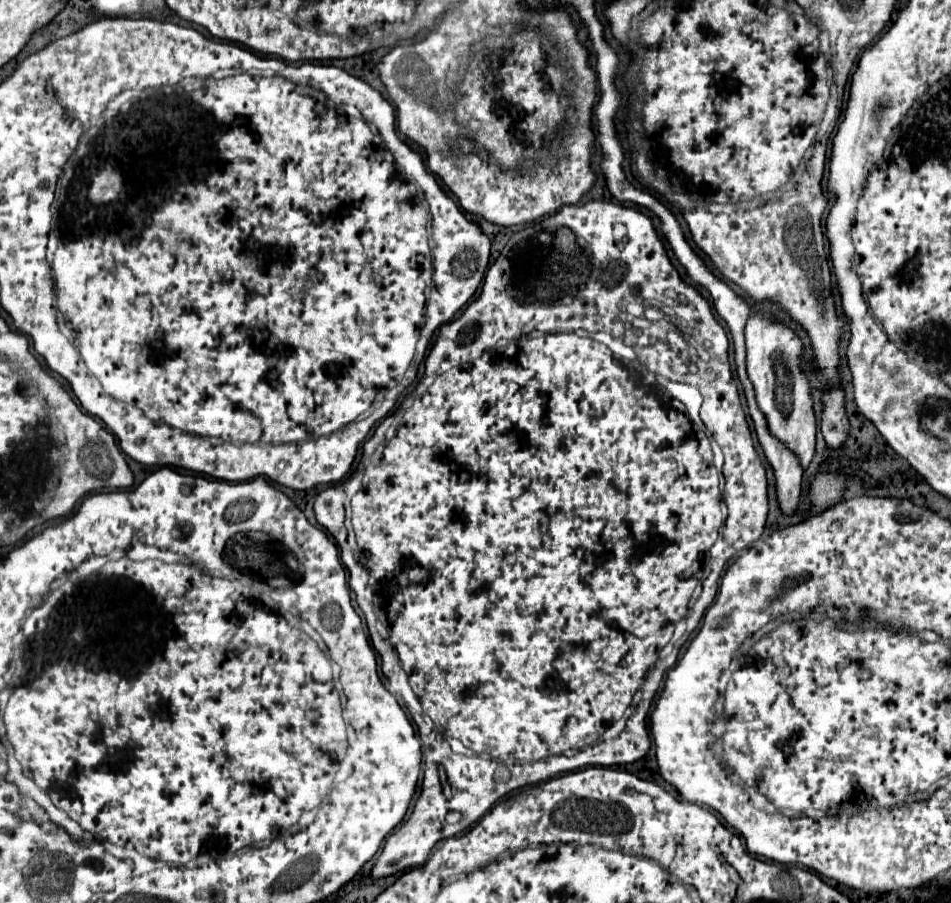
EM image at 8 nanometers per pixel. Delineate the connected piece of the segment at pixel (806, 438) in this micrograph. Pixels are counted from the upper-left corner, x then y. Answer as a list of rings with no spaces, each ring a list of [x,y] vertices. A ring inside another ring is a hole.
[[[762,313],[748,319],[744,335],[748,379],[754,385],[756,403],[766,415],[768,431],[770,435],[774,435],[774,439],[780,439],[782,443],[786,443],[786,447],[790,447],[790,451],[794,451],[794,455],[798,455],[802,469],[808,469],[816,443],[816,419],[812,411],[808,377],[800,369],[804,345],[790,327],[774,323],[768,315]]]

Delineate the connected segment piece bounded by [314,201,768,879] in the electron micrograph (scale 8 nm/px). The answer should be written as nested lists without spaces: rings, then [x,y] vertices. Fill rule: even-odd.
[[[590,201],[590,203],[584,203],[584,205],[572,205],[572,207],[562,207],[562,211],[558,211],[558,213],[554,213],[554,215],[550,215],[550,217],[546,217],[546,219],[540,219],[538,223],[534,223],[534,225],[530,225],[530,227],[526,227],[526,229],[522,229],[522,231],[518,231],[518,233],[514,233],[512,237],[510,237],[510,241],[504,245],[504,249],[502,249],[502,253],[500,253],[500,257],[496,259],[496,263],[488,269],[488,273],[486,273],[486,279],[484,279],[484,285],[482,285],[482,293],[480,293],[480,297],[476,299],[476,301],[472,301],[468,307],[466,307],[466,311],[458,317],[458,319],[454,319],[454,321],[450,321],[450,323],[446,323],[442,329],[440,329],[440,333],[438,333],[438,339],[436,339],[436,345],[432,347],[432,351],[430,351],[430,355],[428,355],[428,359],[426,359],[426,375],[434,375],[436,373],[436,369],[440,367],[440,365],[452,365],[448,371],[444,371],[442,375],[438,375],[436,379],[434,379],[434,383],[424,391],[424,395],[420,395],[420,397],[416,397],[414,399],[414,403],[410,405],[410,409],[402,415],[402,423],[396,427],[396,433],[390,437],[390,439],[386,439],[386,443],[382,443],[382,447],[378,447],[378,451],[370,457],[370,463],[368,463],[368,467],[366,467],[366,471],[364,471],[364,481],[362,481],[362,489],[352,497],[352,507],[354,507],[354,523],[352,523],[352,527],[354,527],[354,533],[356,533],[356,543],[358,543],[358,551],[360,551],[360,563],[358,563],[358,559],[350,553],[350,547],[348,547],[348,543],[346,543],[346,527],[344,527],[344,489],[342,489],[342,485],[336,485],[336,487],[330,487],[330,489],[326,489],[324,493],[320,493],[318,495],[318,499],[316,499],[316,503],[314,503],[314,511],[316,511],[316,519],[318,519],[318,523],[336,539],[336,543],[338,543],[338,547],[346,553],[344,557],[342,557],[342,563],[346,565],[346,569],[348,569],[348,573],[350,573],[350,579],[348,579],[348,583],[350,583],[350,587],[352,587],[352,591],[356,593],[356,601],[358,601],[358,605],[360,605],[360,609],[362,609],[362,613],[364,613],[364,617],[366,617],[366,623],[368,623],[368,631],[370,631],[370,637],[372,637],[372,643],[374,643],[374,647],[376,647],[376,651],[382,655],[382,673],[388,680],[389,685],[387,686],[387,689],[394,694],[396,697],[398,704],[410,714],[411,717],[414,717],[414,721],[416,721],[416,725],[418,725],[418,733],[420,733],[420,739],[422,739],[422,755],[424,755],[424,779],[422,779],[422,791],[420,791],[420,797],[418,797],[418,801],[416,801],[416,805],[414,805],[414,809],[412,809],[412,815],[404,821],[404,825],[400,825],[388,839],[386,839],[386,843],[384,843],[384,849],[382,849],[382,853],[380,853],[380,857],[378,857],[378,861],[376,861],[376,865],[374,865],[374,869],[372,869],[372,877],[386,877],[386,875],[394,875],[394,873],[398,873],[398,871],[404,871],[404,869],[408,869],[408,867],[416,867],[416,865],[422,865],[424,861],[426,861],[426,857],[428,857],[428,853],[430,853],[430,849],[440,841],[440,839],[446,839],[446,837],[454,837],[456,833],[460,833],[460,831],[464,831],[464,829],[468,829],[472,823],[476,823],[482,815],[486,815],[490,809],[492,809],[492,805],[502,797],[502,795],[506,795],[506,793],[510,793],[510,791],[514,791],[514,789],[520,789],[520,787],[524,787],[524,785],[534,785],[534,783],[540,783],[540,781],[548,781],[550,777],[556,777],[556,775],[562,775],[562,773],[566,773],[566,771],[576,771],[576,769],[582,769],[582,767],[588,767],[588,765],[598,765],[598,767],[610,767],[610,765],[626,765],[626,763],[634,763],[634,761],[638,761],[638,759],[642,759],[646,753],[648,753],[648,749],[650,749],[650,737],[648,737],[648,729],[646,729],[646,715],[648,715],[648,709],[650,709],[650,703],[652,703],[652,699],[654,699],[654,693],[658,691],[658,687],[660,687],[660,681],[662,681],[662,677],[664,677],[664,673],[676,663],[676,657],[678,657],[678,649],[682,647],[682,643],[684,643],[684,639],[682,641],[678,641],[676,645],[674,645],[674,651],[666,657],[666,659],[660,659],[658,657],[658,653],[660,653],[660,649],[672,639],[672,633],[674,633],[674,627],[676,627],[676,623],[682,619],[682,617],[686,617],[686,613],[688,613],[688,601],[690,601],[690,597],[692,597],[692,593],[694,593],[694,589],[696,589],[696,585],[702,581],[702,579],[706,579],[706,589],[704,589],[704,595],[708,595],[708,599],[704,599],[706,601],[706,605],[704,605],[704,609],[706,607],[710,607],[710,603],[714,601],[714,595],[716,595],[716,589],[718,589],[718,577],[720,577],[720,573],[722,573],[722,569],[724,569],[724,565],[726,565],[726,561],[728,559],[732,559],[738,551],[742,551],[744,547],[748,547],[750,543],[754,543],[760,535],[762,535],[762,531],[764,531],[764,523],[766,523],[766,513],[768,513],[768,493],[766,493],[766,471],[764,471],[764,467],[762,467],[762,461],[760,461],[760,457],[758,457],[758,453],[756,453],[756,449],[754,449],[754,441],[752,441],[752,437],[750,437],[750,429],[748,429],[748,423],[746,423],[746,415],[744,415],[744,411],[742,411],[742,405],[740,405],[740,397],[738,397],[738,387],[736,387],[736,383],[734,383],[734,379],[732,379],[732,373],[730,373],[730,363],[728,363],[728,339],[726,339],[726,333],[724,333],[724,329],[720,327],[720,323],[714,319],[714,313],[712,313],[712,307],[710,307],[710,303],[690,285],[690,283],[684,283],[682,279],[680,279],[680,275],[678,275],[678,271],[674,269],[674,265],[670,263],[670,259],[668,259],[668,255],[666,255],[666,249],[664,249],[664,243],[662,243],[662,239],[658,237],[658,233],[656,233],[656,229],[652,227],[652,221],[646,217],[646,215],[642,215],[640,211],[636,211],[636,209],[632,209],[632,207],[622,207],[620,203],[608,203],[608,201]],[[626,303],[634,303],[636,307],[640,307],[642,303],[644,305],[654,305],[654,307],[662,307],[662,311],[666,311],[666,315],[676,315],[678,319],[682,319],[682,323],[686,323],[686,327],[690,327],[690,331],[694,331],[694,339],[698,339],[698,361],[694,363],[694,365],[690,365],[690,369],[688,369],[688,373],[684,371],[684,365],[680,365],[678,367],[678,379],[682,377],[682,381],[670,381],[670,379],[666,379],[664,375],[660,375],[660,373],[654,373],[656,375],[656,382],[657,383],[646,383],[644,381],[644,375],[640,373],[640,371],[636,371],[634,369],[634,365],[632,363],[637,362],[638,368],[640,367],[640,359],[638,359],[638,355],[636,355],[636,349],[632,349],[630,345],[626,345],[618,335],[614,337],[612,333],[606,333],[606,331],[610,331],[610,329],[614,329],[612,325],[614,325],[614,319],[618,319],[618,315],[624,311],[624,307],[626,307]],[[532,333],[542,333],[542,335],[538,335],[538,337],[532,337]],[[574,371],[586,371],[584,375],[586,375],[586,379],[580,379],[580,375],[574,379],[572,375],[576,375]],[[664,389],[668,392],[668,394],[672,397],[675,398],[679,401],[681,401],[687,410],[687,415],[684,413],[684,411],[680,411],[670,399],[666,399],[664,397]],[[696,418],[699,418],[698,420],[702,422],[700,427],[703,427],[704,431],[700,431],[700,429],[696,429],[694,427],[694,422],[698,421]],[[712,451],[714,453],[714,458],[724,458],[724,465],[722,467],[721,473],[725,478],[725,486],[723,493],[718,489],[718,471],[714,469],[714,465],[712,465]],[[724,523],[724,527],[722,527],[722,541],[724,541],[724,545],[726,545],[726,549],[720,553],[720,557],[716,557],[716,561],[712,561],[710,563],[710,573],[704,573],[704,559],[706,559],[706,553],[712,549],[712,545],[716,543],[716,539],[718,539],[718,533],[720,533],[720,528]],[[636,691],[642,691],[642,701],[636,705],[636,707],[632,707],[632,715],[628,717],[628,721],[626,721],[626,727],[622,729],[622,733],[618,735],[618,737],[614,737],[614,739],[604,739],[604,733],[610,729],[610,725],[614,725],[622,715],[624,715],[624,711],[630,707],[630,703],[632,703],[632,699],[634,699],[634,693]],[[434,725],[438,727],[438,731],[444,735],[444,737],[454,737],[454,739],[458,739],[462,745],[460,747],[456,747],[454,749],[454,745],[450,747],[448,743],[446,743],[446,739],[440,735],[440,733],[436,733],[434,731]],[[438,767],[444,767],[444,773],[446,773],[446,783],[450,785],[450,799],[446,799],[444,797],[444,791],[442,791],[442,783],[440,783],[440,777],[438,777]],[[498,767],[506,767],[508,771],[510,771],[510,777],[506,779],[506,781],[498,781],[494,775],[496,775],[496,769]]]

